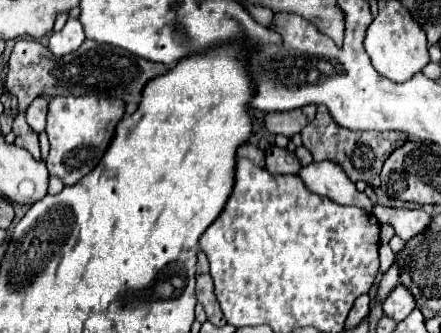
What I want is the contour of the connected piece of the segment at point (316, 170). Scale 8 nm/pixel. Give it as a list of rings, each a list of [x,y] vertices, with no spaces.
[[[320,161],[320,163],[310,163],[300,169],[298,173],[306,187],[318,195],[324,195],[340,205],[354,205],[362,207],[364,211],[372,213],[374,203],[366,197],[366,193],[360,193],[354,183],[344,175],[342,167],[334,161]]]

